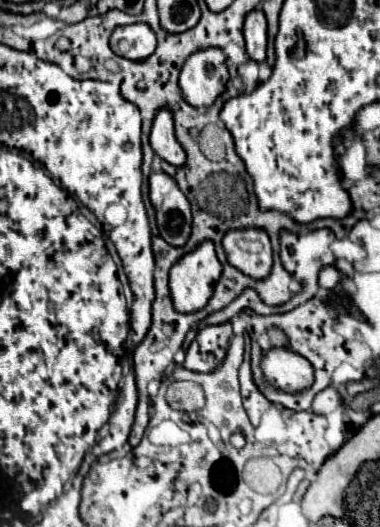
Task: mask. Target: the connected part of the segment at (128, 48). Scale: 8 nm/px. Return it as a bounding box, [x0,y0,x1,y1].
[111,23,157,61]

